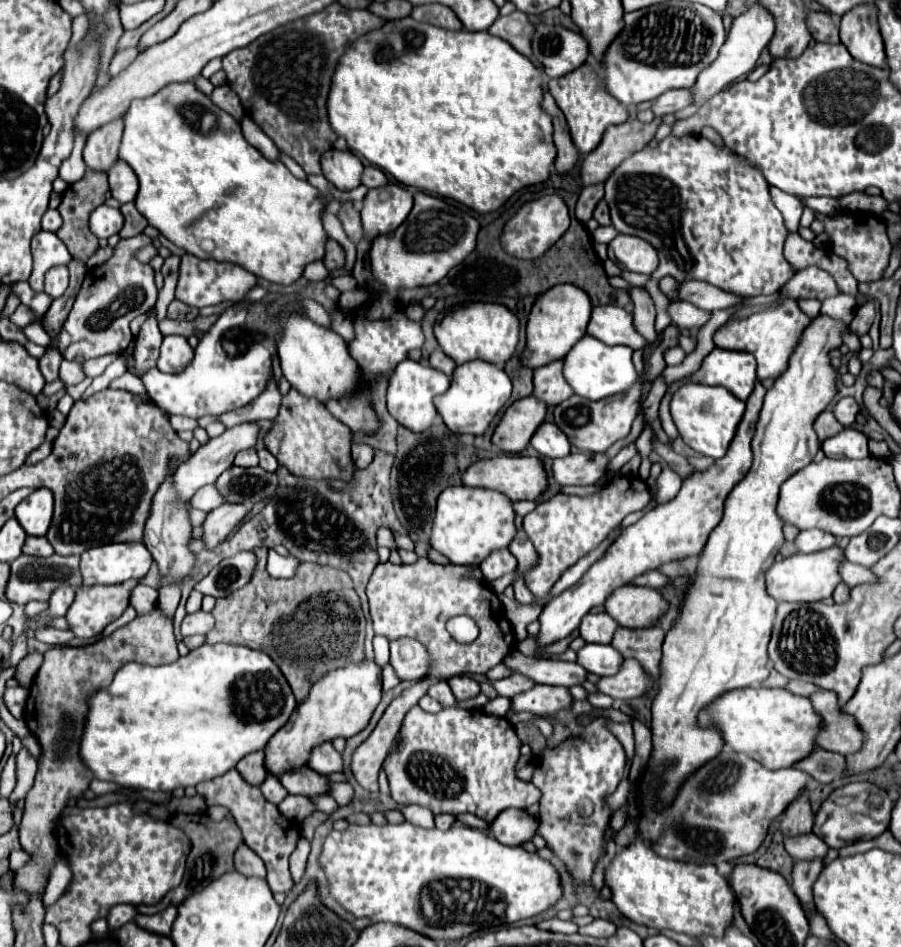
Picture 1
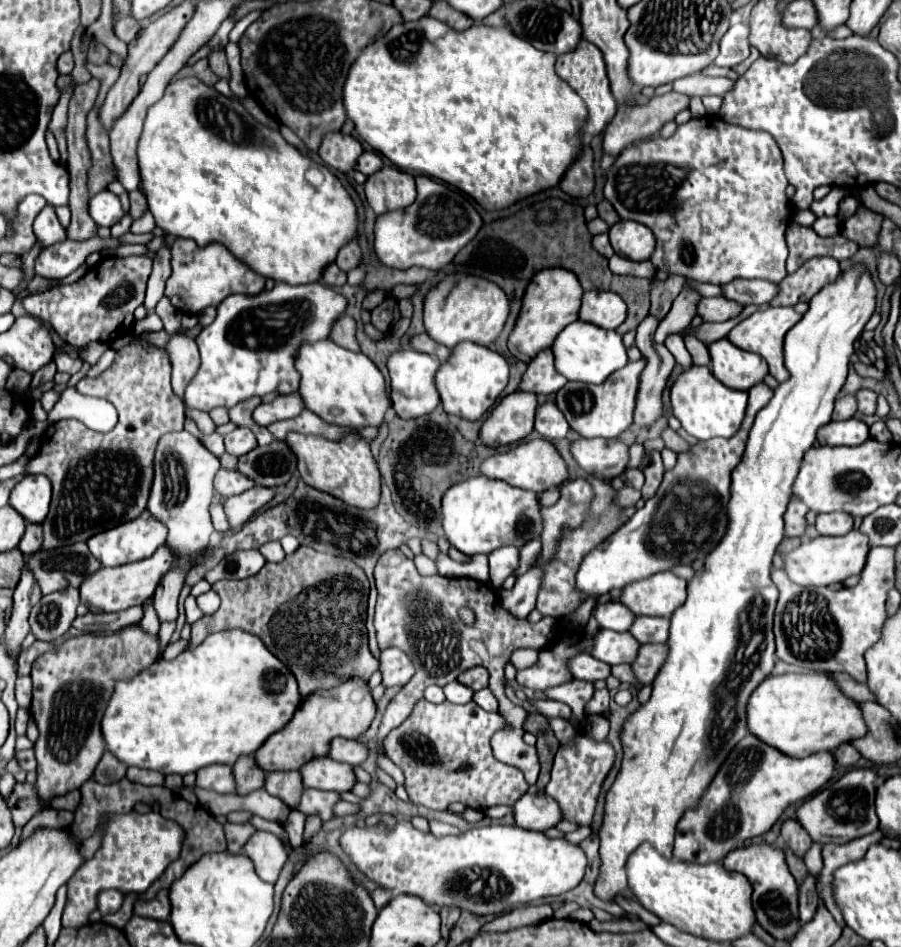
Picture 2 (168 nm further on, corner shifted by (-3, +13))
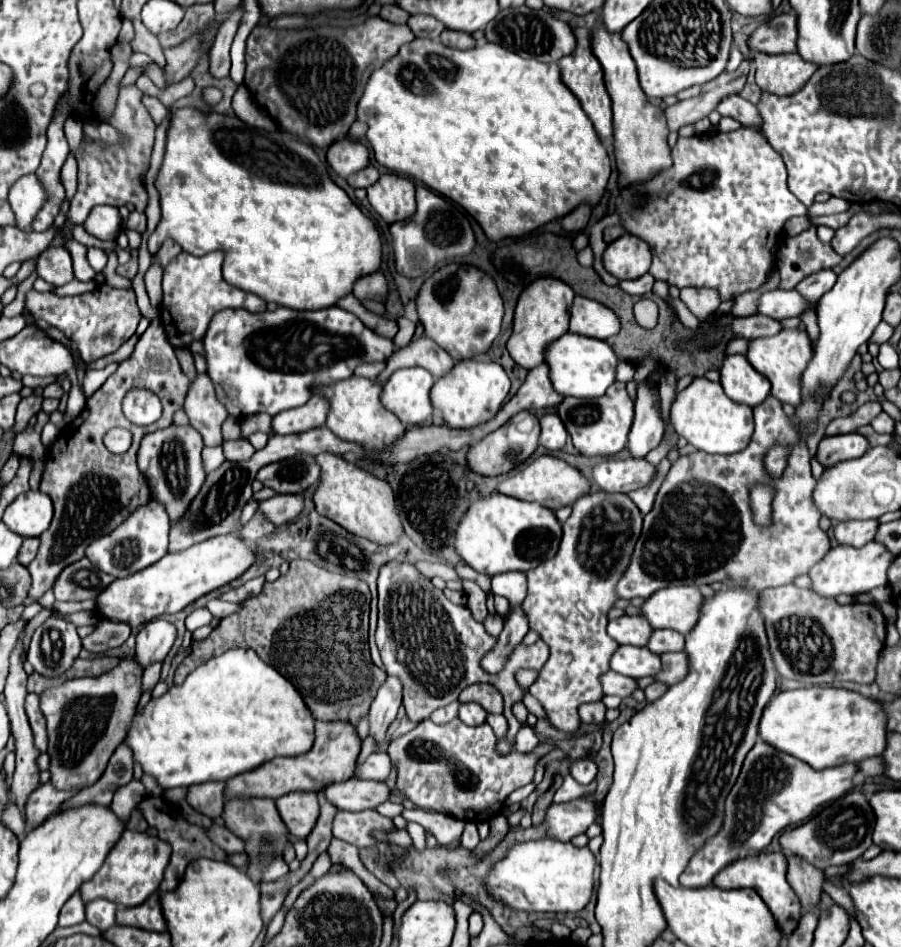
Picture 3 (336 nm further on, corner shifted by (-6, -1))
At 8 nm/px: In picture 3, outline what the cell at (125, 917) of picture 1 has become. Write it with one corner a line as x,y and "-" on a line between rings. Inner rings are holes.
95,899
85,905
87,921
101,931
107,931
109,927
113,927
117,923
115,913
117,913
117,905
111,901
105,901
105,899

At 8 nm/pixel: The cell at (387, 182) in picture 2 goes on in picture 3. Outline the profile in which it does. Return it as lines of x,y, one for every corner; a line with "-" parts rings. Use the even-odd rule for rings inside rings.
393,173
381,175
379,181
367,189
367,197
371,207
387,223
409,219
417,209
413,181

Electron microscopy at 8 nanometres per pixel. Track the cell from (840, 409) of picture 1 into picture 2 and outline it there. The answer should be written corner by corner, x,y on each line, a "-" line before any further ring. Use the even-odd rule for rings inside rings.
860,389
856,393
856,397
858,397
858,411
864,413
864,415
874,415
878,395
874,391
870,391
870,389

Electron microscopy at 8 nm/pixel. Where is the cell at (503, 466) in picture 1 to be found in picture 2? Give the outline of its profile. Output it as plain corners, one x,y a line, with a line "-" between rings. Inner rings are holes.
532,439
528,443
520,443
518,447
514,447
508,453
492,455
482,463
480,471
490,479
500,479
500,481
506,481
514,487
534,491
538,495
548,489
560,487
568,479
568,467
566,467
564,459
556,451
556,447
546,439

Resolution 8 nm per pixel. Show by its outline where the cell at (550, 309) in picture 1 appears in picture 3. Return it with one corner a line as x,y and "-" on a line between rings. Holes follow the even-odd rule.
553,277
537,279
521,293
515,307
513,335
507,341
507,351
519,367
531,369
543,363
547,345
569,331
569,307
573,299
575,299
575,291
567,283

